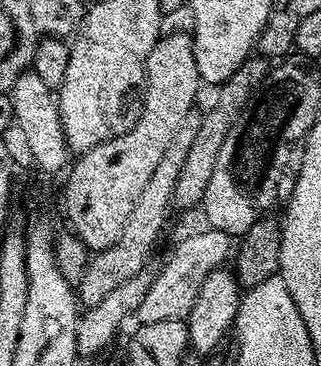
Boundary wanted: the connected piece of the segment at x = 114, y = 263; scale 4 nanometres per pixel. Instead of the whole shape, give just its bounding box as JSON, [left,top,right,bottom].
[75,109,202,307]

